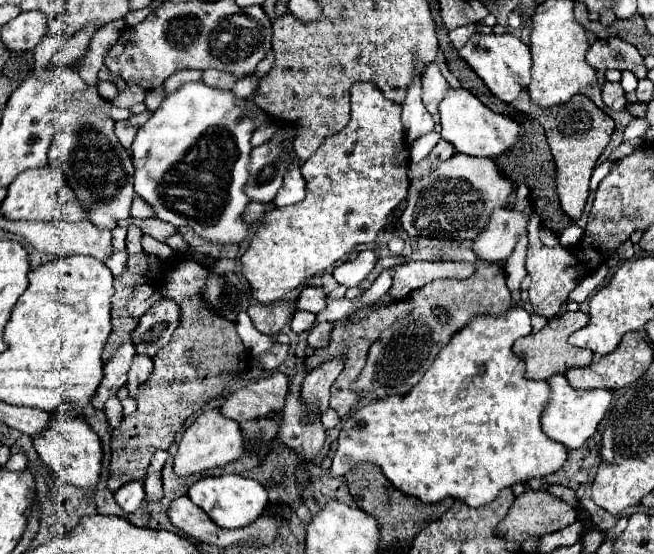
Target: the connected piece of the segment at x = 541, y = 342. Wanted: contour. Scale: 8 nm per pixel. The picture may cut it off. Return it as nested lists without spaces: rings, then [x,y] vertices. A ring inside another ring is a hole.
[[[582,311],[576,313],[564,313],[556,319],[550,319],[548,325],[544,329],[540,329],[538,333],[530,333],[526,337],[520,337],[512,351],[514,355],[518,355],[520,359],[524,359],[526,363],[526,379],[548,379],[556,373],[566,373],[572,367],[586,367],[592,363],[592,351],[588,349],[580,349],[568,343],[568,337],[582,329],[588,323],[588,315],[584,315]]]

